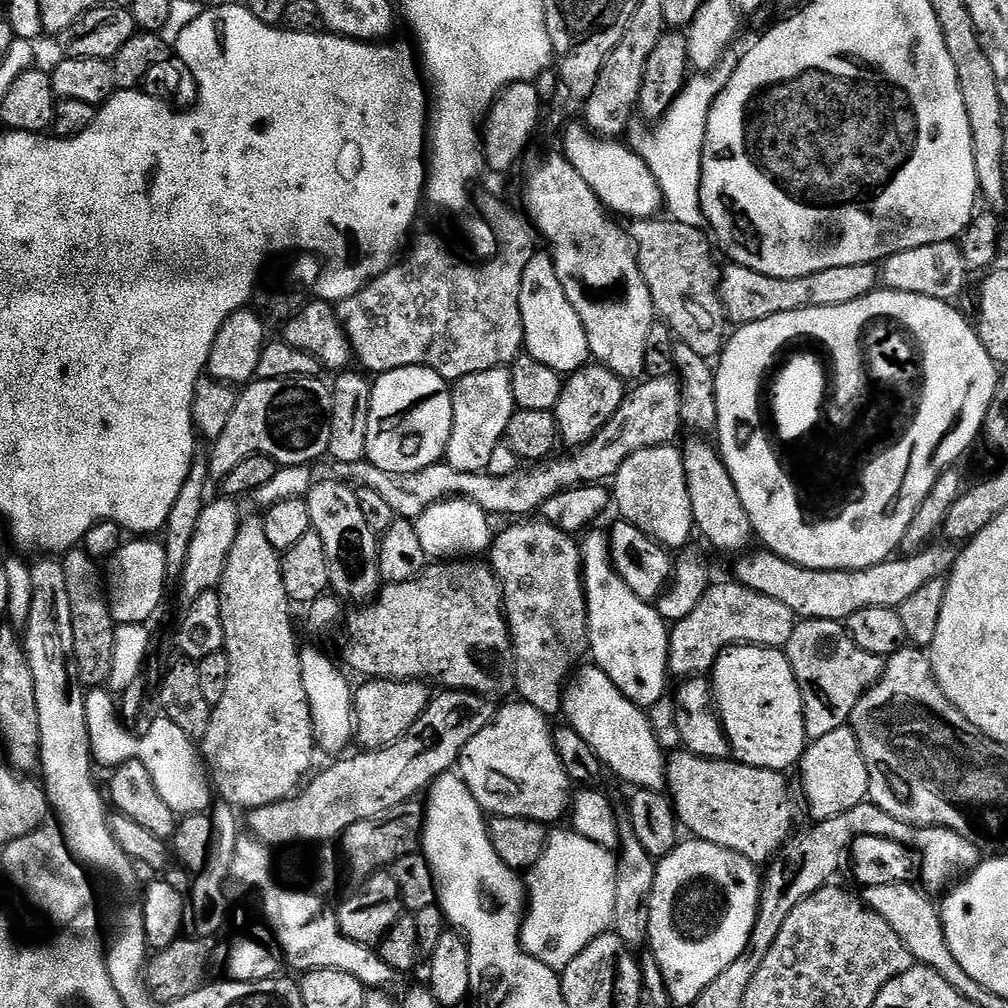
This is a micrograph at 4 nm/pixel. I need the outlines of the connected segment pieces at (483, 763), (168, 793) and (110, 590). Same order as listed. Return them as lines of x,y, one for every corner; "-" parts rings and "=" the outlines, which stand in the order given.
523,702
515,703
516,704
508,704
505,708
501,707
499,711
497,711
496,717
494,717
494,719
491,720
482,730
478,730
478,734
474,734
470,738
470,742
466,742
466,746
462,750
462,754
458,761
458,775
460,775
460,777
466,782
468,789
472,791
474,798
480,803
480,807
484,809
485,813
492,815
493,812
493,814
496,815
496,818
531,820
545,826
552,826
556,824
554,823
555,820
560,820
563,816
565,819
566,813
569,811
570,791
568,792
568,788
570,789
570,781
566,774
566,770
562,766
562,762
558,758
558,750
552,741
553,729
551,727
548,728
548,724
550,724
549,717
544,716
534,706
530,706
=
157,716
151,722
147,732
141,733
138,760
146,766
150,778
154,779
158,794
161,794
166,806
177,816
201,815
211,807
214,790
203,755
174,722
163,716
=
156,538
129,539
111,557
108,566
106,591
113,620
117,624
147,625
164,600
164,583
170,580
163,543

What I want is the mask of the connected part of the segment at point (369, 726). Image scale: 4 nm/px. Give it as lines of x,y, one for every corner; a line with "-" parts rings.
368,678
363,681
361,688
357,687
354,692
354,736
357,741
361,740
365,749
385,748
394,742
398,742
408,733
410,726
418,722
418,718
428,709
430,699
429,685
419,680
378,680

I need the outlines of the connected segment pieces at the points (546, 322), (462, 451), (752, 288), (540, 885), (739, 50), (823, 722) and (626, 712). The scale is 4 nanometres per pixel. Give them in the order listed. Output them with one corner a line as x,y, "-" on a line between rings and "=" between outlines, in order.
536,253
526,264
522,286
519,288
519,310
523,318
524,348
527,355
563,376
571,375
589,363
591,352
585,327
566,298
552,259
547,253
=
507,367
482,370
478,374
466,374
451,385
452,433
444,451
446,463
454,470
483,473
490,466
490,457
505,439
507,424
518,411
514,402
514,390
510,390
510,374
=
725,263
719,273
720,301
724,314
733,325
739,326
758,322
762,318
770,318
774,314
782,314
790,310
806,310
822,306
846,306
846,302
858,302
858,298
866,298
877,291
880,284
880,273
876,264
859,264
858,266
830,266
830,270
818,270
818,274
806,274
802,278
770,278
766,274
758,274
758,270
750,270
741,264
=
553,829
547,835
541,852
537,855
534,868
529,867
524,876
525,891
529,904
526,908
526,919
522,924
523,946
538,962
560,970
565,964
574,962
581,952
591,947
596,936
608,931
616,920
616,880
619,857
609,848
594,843
585,836
578,835
573,829
=
747,32
737,36
736,43
725,50
720,64
714,71
701,72
689,79
661,120
655,121
651,126
644,122
633,122
628,126
626,143
644,159
646,166
650,166
650,174
654,174
664,195
667,215
691,228
703,229
706,224
700,201
700,183
706,122
710,118
710,110
714,106
716,96
722,94
726,82
730,82
734,70
738,70
738,62
742,62
744,55
754,46
758,46
760,41
757,33
=
800,620
794,634
790,634
786,655
802,694
804,735
809,741
851,721
854,706
880,681
886,663
885,657
866,654
862,646
855,644
839,620
=
595,666
584,667
577,667
564,689
562,716
563,719
568,719
565,720
567,727
582,734
582,738
586,738
586,742
590,742
594,754
598,754
598,758
611,775
613,772
618,779
626,780
632,784
631,787
637,789
648,788
661,791
667,785
667,757
657,742
649,715
630,702
630,698
626,698
626,694
622,694
622,690
618,690
618,686
614,686
614,682
602,669

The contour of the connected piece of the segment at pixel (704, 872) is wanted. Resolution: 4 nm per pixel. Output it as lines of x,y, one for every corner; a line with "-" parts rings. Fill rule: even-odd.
687,838
667,856
659,857
652,876
653,888
647,899
650,952
656,956
669,988
671,1003
695,1005
706,986
748,949
756,916
760,912
762,874
752,860
716,843

